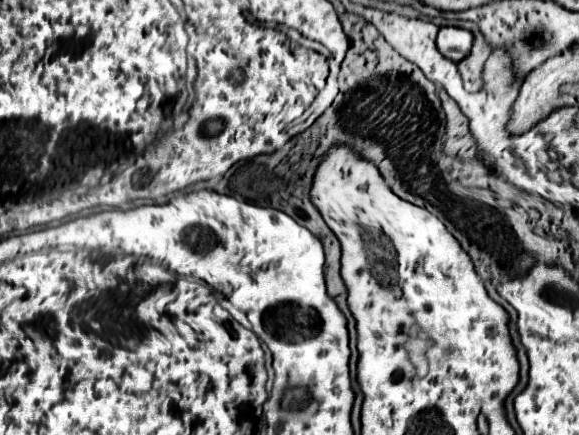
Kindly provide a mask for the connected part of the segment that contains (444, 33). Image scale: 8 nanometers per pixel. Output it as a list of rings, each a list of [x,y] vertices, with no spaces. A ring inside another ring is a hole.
[[[441,27],[437,33],[437,49],[451,61],[461,61],[473,43],[473,35],[459,27]]]

